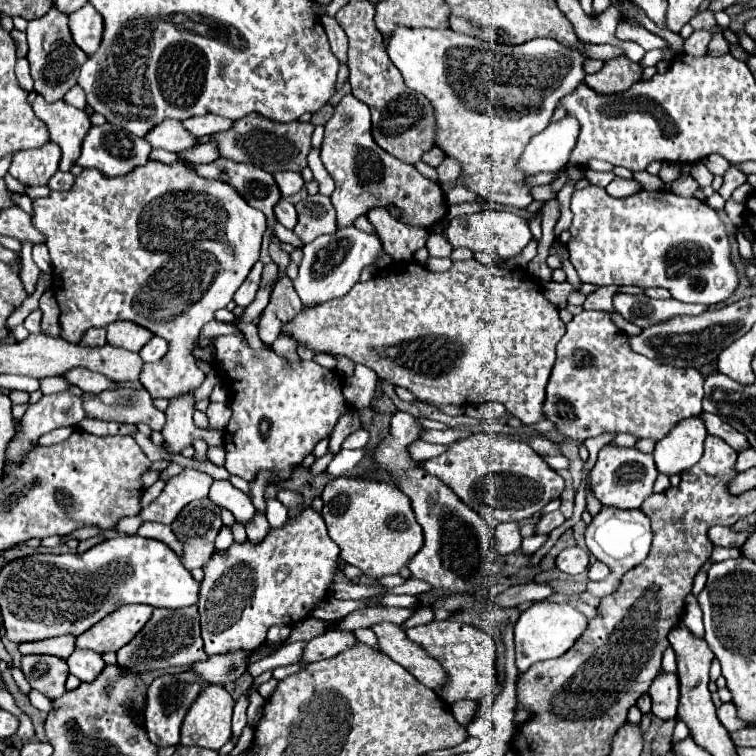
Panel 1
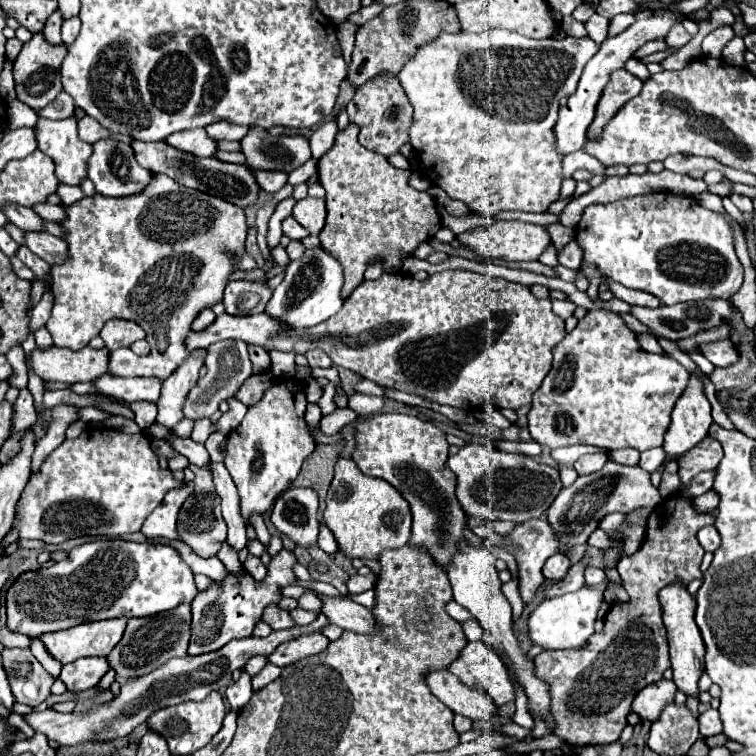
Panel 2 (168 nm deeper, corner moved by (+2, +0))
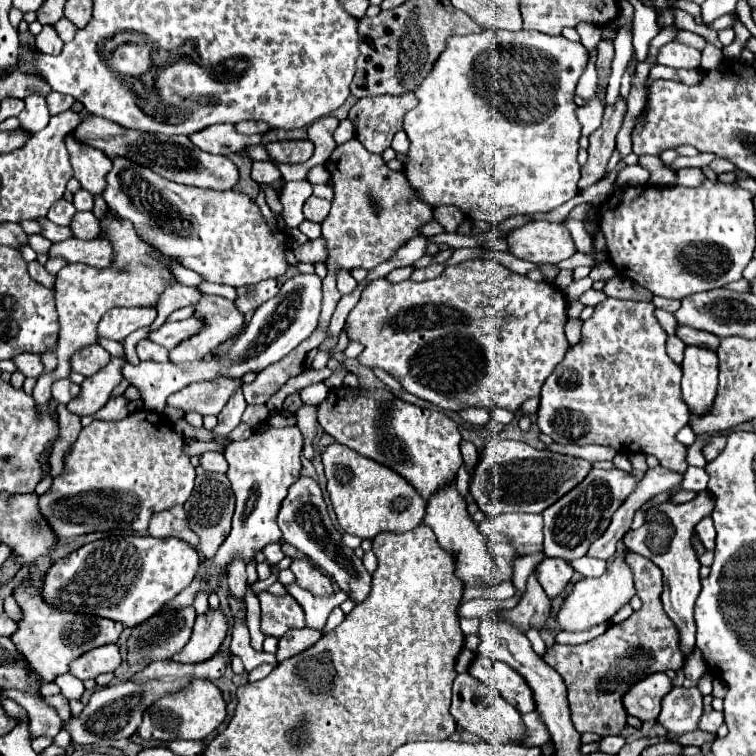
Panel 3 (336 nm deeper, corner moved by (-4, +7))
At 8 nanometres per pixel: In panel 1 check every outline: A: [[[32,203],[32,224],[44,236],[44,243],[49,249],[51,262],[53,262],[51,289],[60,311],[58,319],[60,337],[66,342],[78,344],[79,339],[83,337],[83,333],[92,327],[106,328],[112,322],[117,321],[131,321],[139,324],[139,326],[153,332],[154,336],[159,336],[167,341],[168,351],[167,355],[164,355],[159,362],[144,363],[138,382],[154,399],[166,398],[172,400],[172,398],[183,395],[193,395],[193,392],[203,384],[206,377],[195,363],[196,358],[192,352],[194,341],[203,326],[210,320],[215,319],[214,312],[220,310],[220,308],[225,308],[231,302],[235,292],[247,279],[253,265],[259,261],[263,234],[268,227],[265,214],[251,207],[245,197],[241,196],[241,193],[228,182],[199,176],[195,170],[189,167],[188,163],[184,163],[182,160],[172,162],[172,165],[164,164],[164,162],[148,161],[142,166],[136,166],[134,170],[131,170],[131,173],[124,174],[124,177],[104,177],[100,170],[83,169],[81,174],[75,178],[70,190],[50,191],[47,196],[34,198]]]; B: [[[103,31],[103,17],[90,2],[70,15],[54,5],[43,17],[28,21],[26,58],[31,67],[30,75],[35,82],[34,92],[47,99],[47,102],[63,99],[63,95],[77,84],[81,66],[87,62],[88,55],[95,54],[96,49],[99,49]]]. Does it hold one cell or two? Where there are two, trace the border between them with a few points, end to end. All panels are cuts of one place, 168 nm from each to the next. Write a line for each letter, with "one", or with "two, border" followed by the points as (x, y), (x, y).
A: one
B: two, border (69, 15), (68, 26), (72, 40), (88, 54)

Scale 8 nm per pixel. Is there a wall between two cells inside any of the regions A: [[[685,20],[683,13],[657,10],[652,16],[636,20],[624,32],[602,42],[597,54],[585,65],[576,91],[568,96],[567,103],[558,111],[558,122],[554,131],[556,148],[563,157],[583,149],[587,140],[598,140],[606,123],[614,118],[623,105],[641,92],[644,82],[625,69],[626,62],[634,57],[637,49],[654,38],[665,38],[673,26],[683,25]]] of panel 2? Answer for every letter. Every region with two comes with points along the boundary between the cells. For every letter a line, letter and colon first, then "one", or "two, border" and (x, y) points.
A: two, border (624, 69), (617, 69), (602, 91), (596, 103), (594, 117), (587, 128), (587, 139)

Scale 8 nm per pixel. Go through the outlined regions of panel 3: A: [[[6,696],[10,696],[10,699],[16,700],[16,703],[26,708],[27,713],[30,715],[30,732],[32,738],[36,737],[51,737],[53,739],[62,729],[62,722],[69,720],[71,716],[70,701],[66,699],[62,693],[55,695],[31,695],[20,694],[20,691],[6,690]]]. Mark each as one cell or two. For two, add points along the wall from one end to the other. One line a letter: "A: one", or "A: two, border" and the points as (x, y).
A: two, border (42, 696), (41, 698), (56, 711), (63, 721)

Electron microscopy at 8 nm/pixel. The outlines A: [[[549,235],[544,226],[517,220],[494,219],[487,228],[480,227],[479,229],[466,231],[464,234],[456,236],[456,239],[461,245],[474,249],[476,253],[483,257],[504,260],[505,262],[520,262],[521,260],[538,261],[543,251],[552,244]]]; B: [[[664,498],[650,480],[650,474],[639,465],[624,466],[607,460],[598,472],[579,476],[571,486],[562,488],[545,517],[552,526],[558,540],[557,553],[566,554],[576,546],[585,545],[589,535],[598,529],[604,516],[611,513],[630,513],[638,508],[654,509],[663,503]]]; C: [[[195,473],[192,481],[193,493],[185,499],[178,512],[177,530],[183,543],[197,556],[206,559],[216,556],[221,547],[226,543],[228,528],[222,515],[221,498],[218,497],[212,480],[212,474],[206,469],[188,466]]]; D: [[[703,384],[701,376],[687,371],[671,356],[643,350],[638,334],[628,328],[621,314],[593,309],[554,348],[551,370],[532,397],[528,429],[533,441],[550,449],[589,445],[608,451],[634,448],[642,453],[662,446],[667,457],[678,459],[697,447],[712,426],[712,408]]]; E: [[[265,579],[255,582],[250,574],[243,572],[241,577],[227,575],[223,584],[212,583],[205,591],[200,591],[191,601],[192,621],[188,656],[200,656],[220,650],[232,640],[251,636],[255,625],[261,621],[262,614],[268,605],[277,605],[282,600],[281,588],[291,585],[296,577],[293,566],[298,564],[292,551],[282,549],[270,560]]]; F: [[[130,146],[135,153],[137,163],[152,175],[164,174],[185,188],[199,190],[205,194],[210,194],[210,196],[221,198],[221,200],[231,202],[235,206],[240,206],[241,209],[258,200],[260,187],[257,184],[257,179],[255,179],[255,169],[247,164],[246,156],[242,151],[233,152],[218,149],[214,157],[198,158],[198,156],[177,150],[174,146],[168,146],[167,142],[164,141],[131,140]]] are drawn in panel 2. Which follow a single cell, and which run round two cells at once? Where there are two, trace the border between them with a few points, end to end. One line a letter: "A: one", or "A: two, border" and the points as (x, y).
A: one
B: one
C: one
D: two, border (690, 372), (687, 384), (672, 407), (671, 419), (665, 431), (662, 446)
E: one
F: two, border (213, 157), (230, 163), (242, 164), (253, 173)

